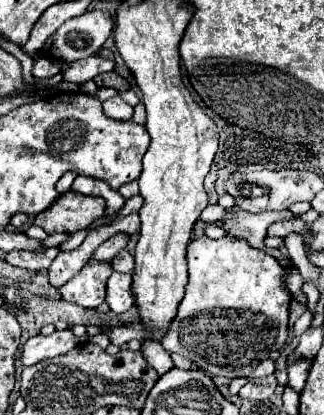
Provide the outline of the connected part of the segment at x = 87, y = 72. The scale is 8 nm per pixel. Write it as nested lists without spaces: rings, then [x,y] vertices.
[[[92,54],[84,60],[76,60],[72,62],[64,72],[64,80],[68,82],[76,82],[76,84],[84,84],[88,80],[92,80],[96,74],[100,72],[108,72],[108,70],[114,70],[114,62],[112,60],[106,60],[98,54]]]

